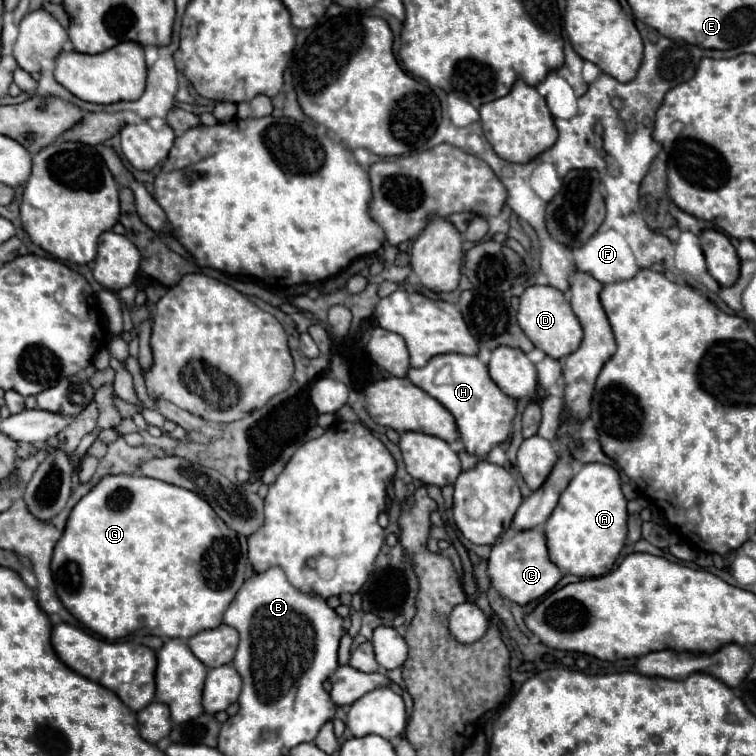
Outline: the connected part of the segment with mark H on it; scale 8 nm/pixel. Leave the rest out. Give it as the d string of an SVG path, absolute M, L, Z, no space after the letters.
M439 354L423 368L409 368L407 378L439 400L453 416L469 454L485 456L495 444L507 440L511 420L515 418L515 398L507 396L489 376L489 368L477 356L465 354Z

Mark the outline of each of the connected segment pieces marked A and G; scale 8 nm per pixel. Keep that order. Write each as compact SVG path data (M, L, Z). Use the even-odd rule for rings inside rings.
M585 464L563 490L559 504L543 526L543 532L547 538L549 560L563 572L573 574L577 578L597 578L609 574L617 562L621 548L625 546L627 536L627 500L621 492L619 472L605 464Z
M119 474L105 476L77 502L55 546L51 570L65 608L83 626L107 640L147 634L191 638L223 622L223 614L239 590L239 586L233 586L237 560L237 534L213 514L213 508L201 496L155 478Z

